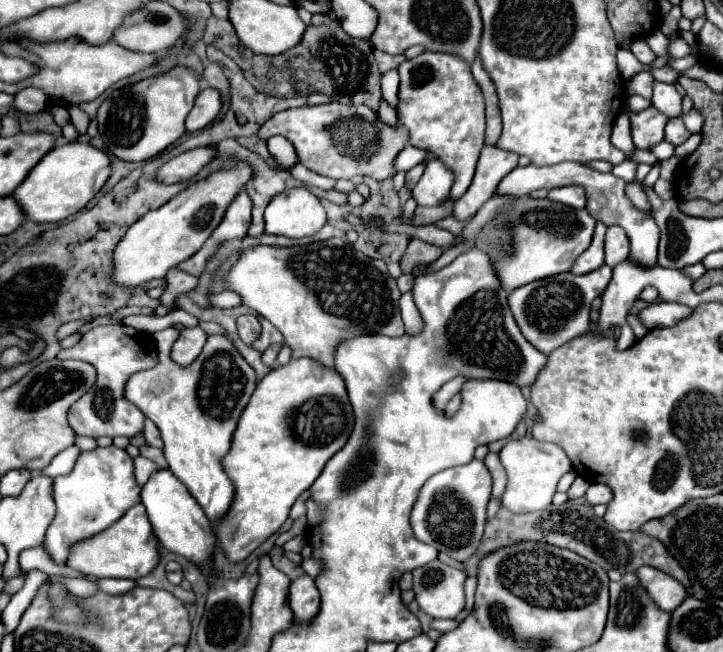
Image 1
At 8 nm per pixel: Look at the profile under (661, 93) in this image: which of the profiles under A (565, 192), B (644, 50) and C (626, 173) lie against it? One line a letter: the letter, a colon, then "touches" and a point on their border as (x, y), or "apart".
A: apart
B: apart
C: apart

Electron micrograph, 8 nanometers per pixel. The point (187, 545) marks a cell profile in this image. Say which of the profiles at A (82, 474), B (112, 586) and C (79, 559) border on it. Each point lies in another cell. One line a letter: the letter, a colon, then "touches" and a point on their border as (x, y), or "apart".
A: touches (139, 495)
B: apart
C: touches (151, 526)

